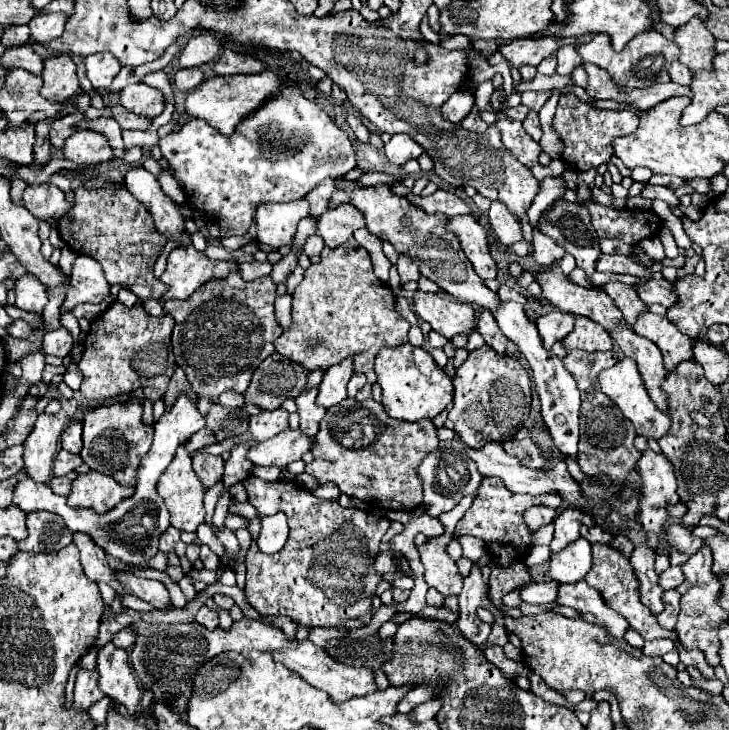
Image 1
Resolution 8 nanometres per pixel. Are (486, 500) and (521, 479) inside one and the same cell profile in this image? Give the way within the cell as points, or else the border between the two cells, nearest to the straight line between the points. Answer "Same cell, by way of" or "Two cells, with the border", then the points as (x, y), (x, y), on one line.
Two cells, with the border (484, 478), (490, 476), (498, 477), (503, 480), (503, 483), (510, 492), (518, 494), (539, 496), (542, 494), (558, 493), (563, 506)

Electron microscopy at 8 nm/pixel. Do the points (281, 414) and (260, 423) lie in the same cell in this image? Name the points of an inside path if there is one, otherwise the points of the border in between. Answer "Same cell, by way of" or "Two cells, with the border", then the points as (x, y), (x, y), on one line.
Same cell, by way of (260, 422)

